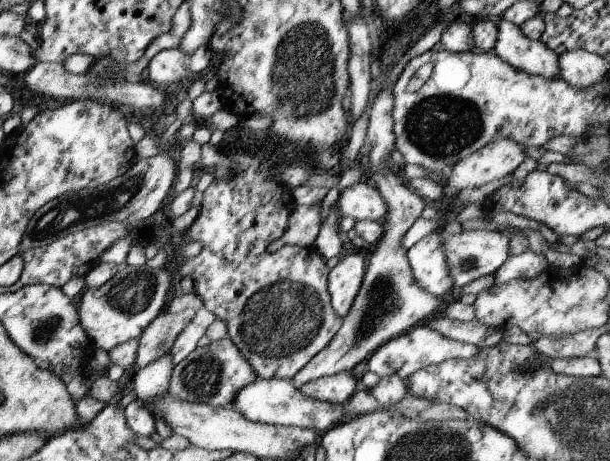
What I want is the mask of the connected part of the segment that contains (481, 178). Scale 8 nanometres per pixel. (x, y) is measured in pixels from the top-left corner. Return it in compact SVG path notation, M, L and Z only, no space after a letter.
M511 139L487 143L447 171L447 185L453 191L463 191L483 187L491 181L501 181L505 175L513 175L523 159L525 149Z

